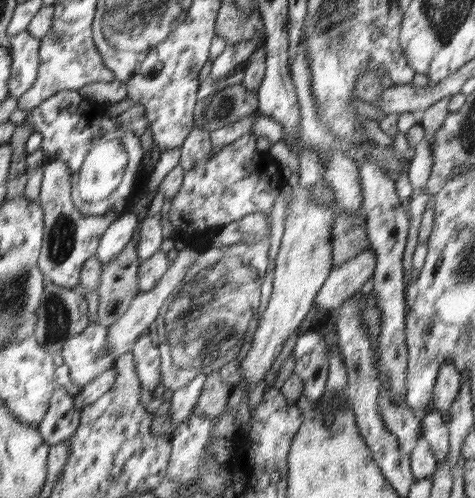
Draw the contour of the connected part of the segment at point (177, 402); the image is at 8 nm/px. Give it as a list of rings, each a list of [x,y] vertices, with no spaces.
[[[198,372],[186,386],[173,392],[170,408],[166,412],[170,416],[172,426],[182,424],[194,412],[205,377],[204,372]]]

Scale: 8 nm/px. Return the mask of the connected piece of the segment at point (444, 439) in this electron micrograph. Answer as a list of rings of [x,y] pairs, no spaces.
[[[433,411],[423,417],[422,430],[427,437],[432,452],[435,454],[437,464],[447,459],[449,451],[449,428],[447,427],[445,413]]]

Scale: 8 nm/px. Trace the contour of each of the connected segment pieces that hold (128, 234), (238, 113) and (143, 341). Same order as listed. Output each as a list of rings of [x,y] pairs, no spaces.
[[[130,211],[120,215],[115,223],[107,229],[107,233],[103,235],[95,257],[104,265],[114,260],[131,241],[134,230],[138,226],[138,218],[140,216],[136,216]]]
[[[243,84],[226,86],[222,90],[212,94],[205,103],[198,102],[194,110],[194,129],[204,128],[208,133],[224,128],[224,126],[235,124],[246,116],[258,110],[258,91],[248,91]]]
[[[142,334],[130,350],[141,385],[152,393],[160,392],[161,380],[158,343],[149,334]]]

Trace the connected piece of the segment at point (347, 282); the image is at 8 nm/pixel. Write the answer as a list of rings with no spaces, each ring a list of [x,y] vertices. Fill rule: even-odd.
[[[364,249],[356,255],[356,258],[345,262],[338,268],[331,269],[316,295],[313,306],[332,310],[331,312],[335,314],[336,309],[345,300],[368,285],[376,263],[377,254],[374,250]]]

